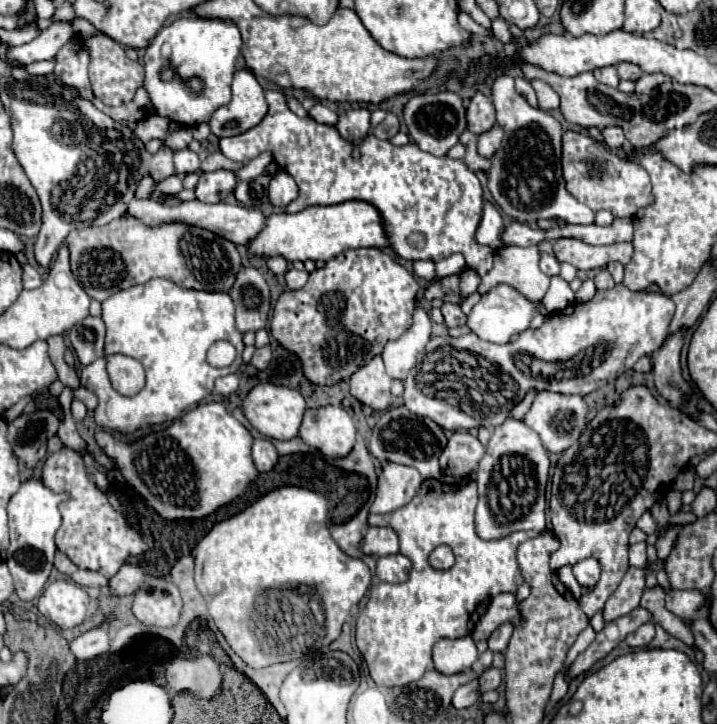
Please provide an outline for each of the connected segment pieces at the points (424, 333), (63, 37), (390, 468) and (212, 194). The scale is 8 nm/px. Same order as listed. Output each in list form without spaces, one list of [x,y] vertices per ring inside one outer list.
[[[417,306],[413,314],[413,326],[399,340],[389,342],[381,354],[387,374],[391,378],[405,380],[413,364],[417,362],[417,354],[425,348],[429,336],[431,336],[431,320],[427,312],[421,306]]]
[[[53,22],[45,32],[41,32],[33,42],[23,46],[11,46],[7,52],[9,60],[15,60],[19,64],[33,64],[41,60],[55,58],[55,54],[73,40],[73,22]]]
[[[385,462],[377,480],[377,492],[371,505],[371,512],[385,514],[405,506],[417,494],[421,482],[423,478],[415,468]]]
[[[215,170],[215,172],[207,172],[201,174],[199,184],[195,188],[197,200],[201,202],[221,202],[227,194],[233,192],[233,188],[237,186],[237,176],[231,170]]]

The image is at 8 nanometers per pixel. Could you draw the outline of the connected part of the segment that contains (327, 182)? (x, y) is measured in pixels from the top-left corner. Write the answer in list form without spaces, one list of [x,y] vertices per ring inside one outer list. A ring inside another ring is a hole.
[[[267,92],[267,104],[269,112],[257,124],[255,128],[247,130],[245,134],[233,136],[233,138],[221,138],[219,148],[225,152],[225,156],[233,162],[247,164],[253,160],[259,152],[271,150],[275,156],[275,162],[293,176],[293,180],[299,186],[299,196],[287,206],[287,212],[299,212],[307,206],[327,206],[327,204],[339,204],[345,200],[365,200],[371,202],[381,214],[387,224],[387,234],[391,240],[391,246],[397,256],[405,260],[431,260],[439,262],[451,254],[461,252],[467,260],[467,266],[477,270],[481,276],[493,266],[493,254],[495,250],[489,246],[479,246],[475,244],[475,230],[481,220],[481,210],[483,210],[483,192],[479,178],[461,162],[453,160],[449,156],[437,158],[433,154],[427,154],[419,150],[413,142],[405,146],[393,146],[389,140],[377,140],[373,134],[367,136],[361,144],[361,156],[353,158],[351,150],[353,146],[345,142],[335,126],[327,124],[317,124],[313,118],[299,118],[291,112],[287,106],[287,98],[283,92]]]

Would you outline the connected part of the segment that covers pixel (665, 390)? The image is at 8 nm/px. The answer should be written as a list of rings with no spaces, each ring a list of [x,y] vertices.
[[[685,328],[673,332],[655,352],[649,354],[653,366],[653,386],[661,400],[665,400],[671,408],[679,410],[685,416],[697,418],[699,402],[689,382],[683,380],[679,354],[683,344]]]

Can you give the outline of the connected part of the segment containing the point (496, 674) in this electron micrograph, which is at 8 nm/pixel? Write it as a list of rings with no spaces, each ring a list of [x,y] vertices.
[[[487,668],[481,676],[479,676],[479,692],[487,692],[487,690],[495,690],[501,684],[501,670],[497,668]]]

